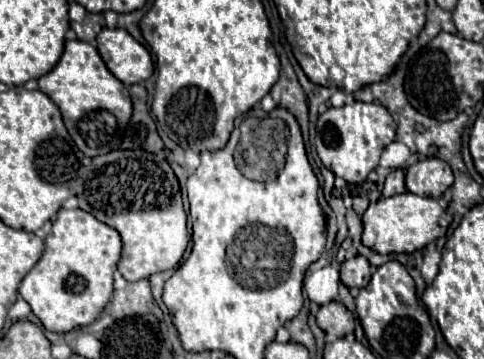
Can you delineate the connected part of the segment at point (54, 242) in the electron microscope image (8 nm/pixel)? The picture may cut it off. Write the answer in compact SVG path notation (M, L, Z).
M61 208L45 238L45 252L19 286L21 298L49 332L89 326L113 294L113 274L121 258L121 236L85 210Z

